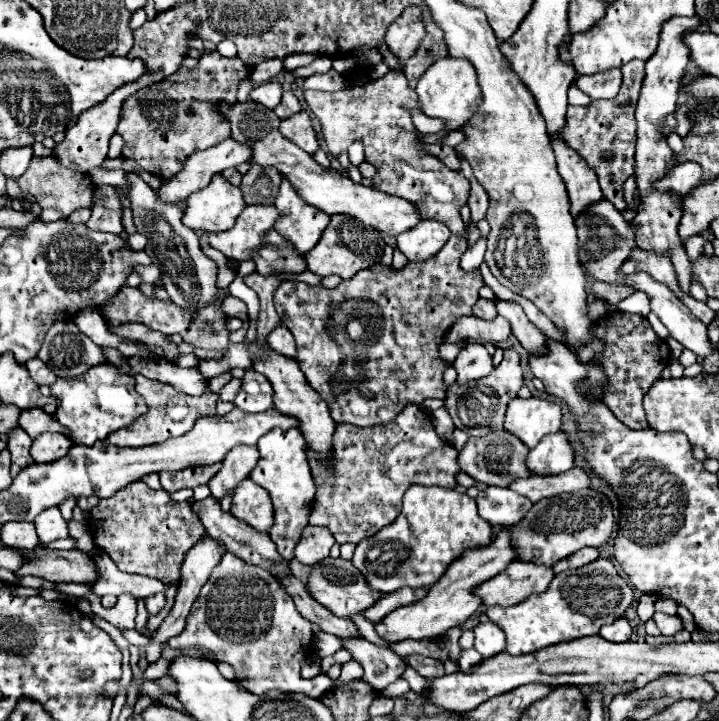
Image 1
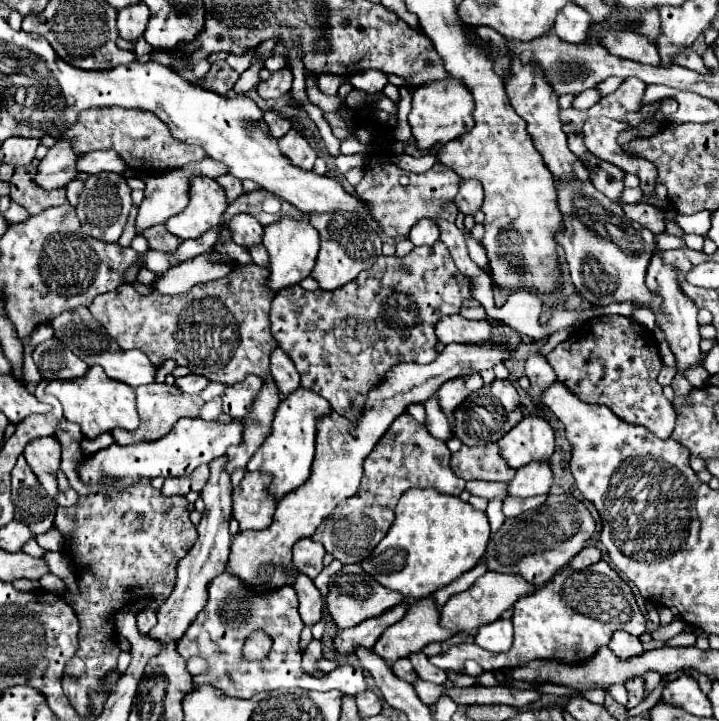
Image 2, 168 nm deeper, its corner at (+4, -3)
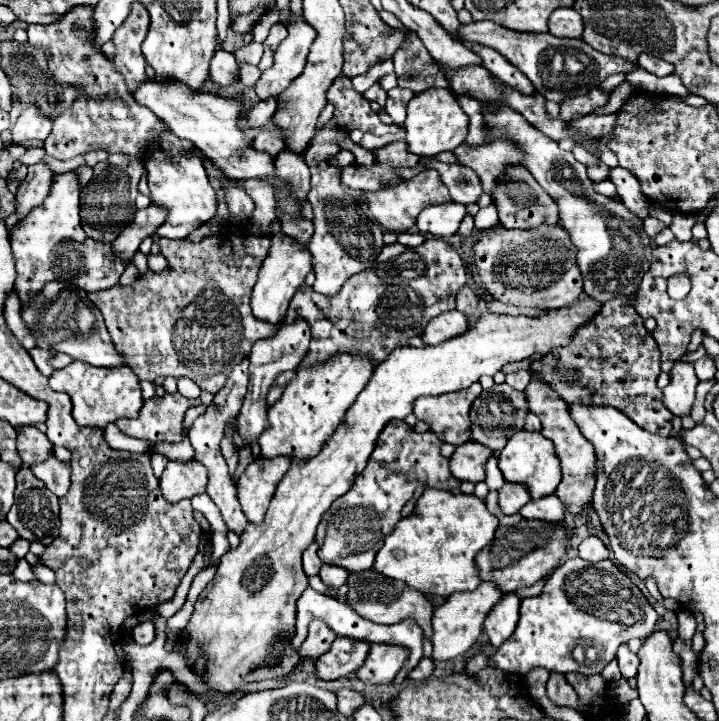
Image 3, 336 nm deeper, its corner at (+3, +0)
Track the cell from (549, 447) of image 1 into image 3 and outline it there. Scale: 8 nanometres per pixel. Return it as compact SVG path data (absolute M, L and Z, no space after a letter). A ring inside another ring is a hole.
M505 484L499 490L499 506L503 514L517 514L523 504L531 500L529 492L525 492L523 484Z

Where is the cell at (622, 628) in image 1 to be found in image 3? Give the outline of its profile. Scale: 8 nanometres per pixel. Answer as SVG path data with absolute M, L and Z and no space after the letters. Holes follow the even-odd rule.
M621 644L619 652L617 652L617 660L619 660L619 668L621 668L623 678L633 678L633 676L637 676L639 660L637 660L637 654L631 652L627 644Z

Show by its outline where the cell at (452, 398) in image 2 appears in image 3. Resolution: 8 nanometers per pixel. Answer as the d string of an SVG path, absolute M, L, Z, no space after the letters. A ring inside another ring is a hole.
M477 382L461 392L449 392L445 396L423 396L417 398L413 412L431 426L441 442L459 446L471 440L469 408L481 390L481 384Z

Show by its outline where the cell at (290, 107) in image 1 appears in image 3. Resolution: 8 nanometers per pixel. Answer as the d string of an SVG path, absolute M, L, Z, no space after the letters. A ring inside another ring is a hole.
M261 128L261 132L257 134L257 138L253 140L253 146L257 150L265 150L271 156L277 156L277 152L281 152L285 148L285 142L281 140L281 136L277 136L273 130Z

